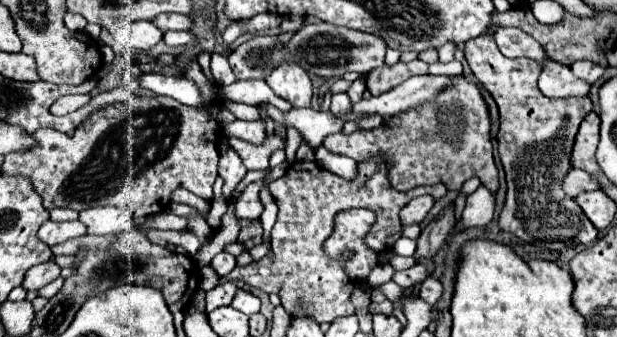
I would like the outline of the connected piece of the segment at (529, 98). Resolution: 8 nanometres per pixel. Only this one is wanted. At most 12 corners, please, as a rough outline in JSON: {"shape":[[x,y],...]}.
{"shape":[[490,34],[464,56],[500,110],[498,218],[556,252],[596,226],[560,188],[590,98],[546,98]]}

